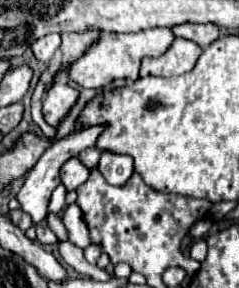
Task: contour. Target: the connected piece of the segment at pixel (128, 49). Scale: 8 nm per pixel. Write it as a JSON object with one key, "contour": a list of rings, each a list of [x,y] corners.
{"contour":[[[169,28],[141,30],[141,32],[131,32],[131,34],[101,34],[77,62],[67,66],[67,76],[83,88],[103,88],[117,78],[137,80],[141,58],[161,56],[171,46],[173,38],[175,36],[171,34]]]}

